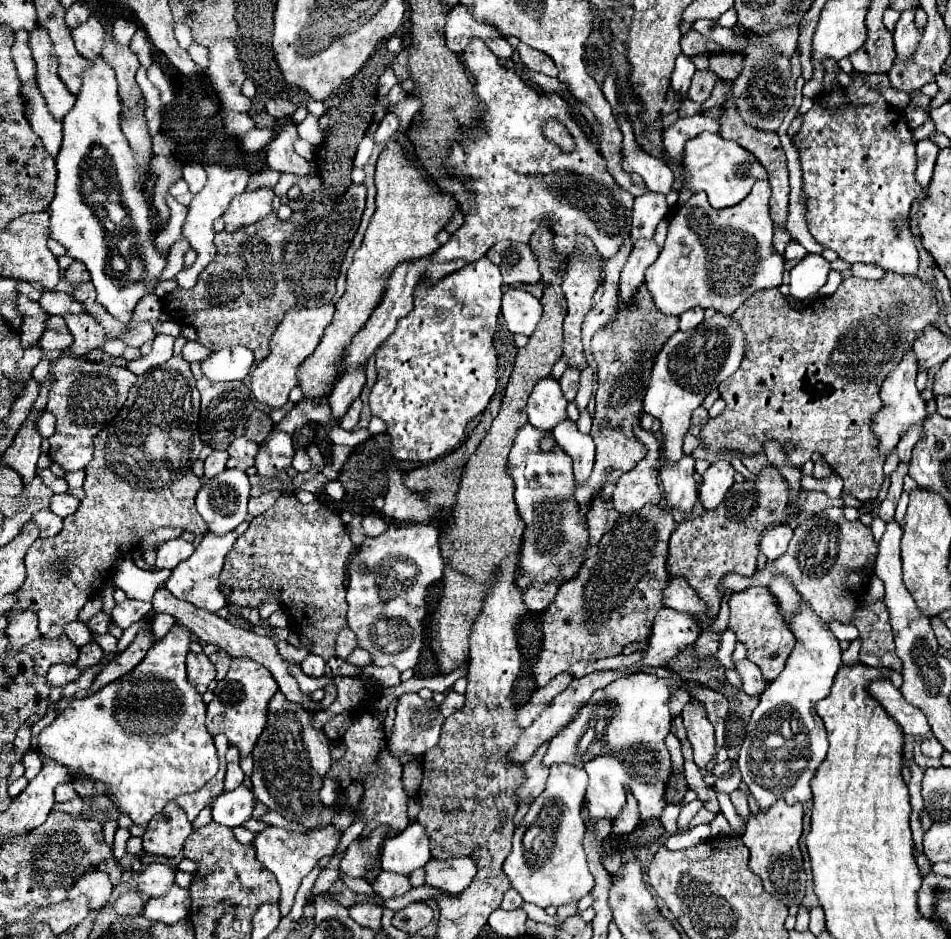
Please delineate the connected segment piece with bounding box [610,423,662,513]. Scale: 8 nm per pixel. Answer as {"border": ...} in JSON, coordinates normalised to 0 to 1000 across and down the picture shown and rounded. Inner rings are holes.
{"border":[[[673,450],[667,453],[667,465],[675,470],[681,482],[665,502],[654,506],[646,519],[641,534],[650,546],[669,544],[669,542],[675,542],[679,536],[694,536],[696,531],[696,523],[692,517],[696,474],[688,465],[688,461],[675,457]]]}

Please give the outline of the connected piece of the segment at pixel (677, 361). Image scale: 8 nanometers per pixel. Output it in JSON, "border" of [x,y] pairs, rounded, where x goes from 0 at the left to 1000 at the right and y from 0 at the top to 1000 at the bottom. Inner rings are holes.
{"border":[[[753,333],[749,340],[738,342],[732,350],[711,353],[688,382],[683,406],[677,419],[677,438],[696,448],[698,487],[713,491],[717,487],[717,468],[726,455],[726,444],[740,423],[766,404],[780,384],[782,357],[768,338]]]}

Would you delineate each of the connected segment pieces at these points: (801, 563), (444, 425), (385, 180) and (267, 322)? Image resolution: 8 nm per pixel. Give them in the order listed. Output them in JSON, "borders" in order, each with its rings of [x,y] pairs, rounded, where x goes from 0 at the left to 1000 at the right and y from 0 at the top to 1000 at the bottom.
{"borders":[[[[869,540],[862,546],[856,546],[854,551],[843,553],[835,561],[835,572],[829,580],[829,587],[805,600],[805,604],[795,610],[791,617],[782,617],[778,612],[766,612],[759,619],[759,627],[766,632],[780,629],[791,623],[808,623],[810,612],[824,610],[831,614],[831,619],[837,623],[837,627],[843,632],[845,640],[852,642],[856,653],[866,663],[890,663],[900,666],[904,672],[904,704],[917,710],[940,710],[940,715],[946,715],[944,698],[940,693],[940,678],[936,668],[936,655],[930,644],[930,640],[911,642],[911,627],[919,608],[919,595],[923,593],[923,583],[919,578],[919,570],[913,559],[906,559],[904,555],[892,555],[881,540]]],[[[507,274],[505,278],[498,278],[494,282],[490,282],[488,286],[463,297],[461,301],[456,304],[440,304],[437,306],[437,312],[435,312],[435,329],[431,335],[419,340],[416,344],[416,353],[397,370],[395,374],[395,408],[389,416],[389,438],[391,442],[400,444],[404,450],[406,450],[406,461],[410,463],[412,468],[412,474],[410,474],[410,482],[414,489],[419,491],[446,491],[450,493],[460,487],[465,487],[469,482],[478,478],[488,463],[488,457],[490,457],[490,450],[494,446],[498,446],[501,442],[505,442],[515,423],[519,421],[522,416],[522,397],[524,397],[524,380],[522,380],[522,372],[519,372],[519,355],[522,355],[522,346],[524,346],[524,335],[526,335],[526,318],[528,318],[528,293],[526,293],[526,286],[515,280],[511,274]]],[[[410,150],[406,154],[395,174],[395,225],[366,286],[364,312],[353,321],[351,340],[343,348],[336,367],[313,393],[313,412],[318,414],[320,425],[330,425],[330,429],[343,425],[358,399],[358,384],[368,367],[368,361],[372,361],[381,346],[385,346],[389,333],[404,312],[404,301],[412,286],[419,280],[454,272],[463,263],[458,257],[461,246],[471,237],[479,223],[482,216],[475,208],[456,203],[446,193],[437,178],[427,169],[421,152]]],[[[370,195],[368,201],[364,201],[364,206],[362,206],[360,210],[353,210],[353,212],[330,214],[330,216],[324,216],[322,220],[320,220],[320,214],[311,214],[311,216],[315,216],[315,218],[309,220],[309,227],[307,227],[307,231],[305,231],[303,235],[292,233],[292,231],[290,231],[290,225],[286,225],[284,229],[280,229],[280,233],[269,235],[267,240],[259,240],[259,242],[254,242],[254,244],[248,244],[246,248],[238,248],[238,246],[227,248],[227,252],[225,252],[225,261],[227,261],[227,265],[229,265],[227,274],[225,274],[223,280],[210,291],[208,301],[204,304],[204,308],[191,308],[191,306],[187,306],[187,308],[183,308],[181,312],[177,312],[177,314],[172,316],[172,333],[175,333],[181,342],[185,342],[187,346],[200,346],[200,348],[204,348],[206,355],[208,355],[208,363],[210,363],[212,367],[217,367],[217,370],[221,370],[221,372],[229,372],[229,370],[236,370],[236,367],[257,367],[257,370],[263,370],[263,372],[265,372],[265,376],[267,376],[267,380],[269,380],[269,387],[273,387],[273,384],[282,378],[282,363],[284,363],[284,357],[288,355],[288,350],[292,348],[292,344],[297,342],[297,338],[299,338],[299,333],[301,333],[303,329],[307,329],[307,327],[336,327],[336,325],[341,325],[341,323],[345,323],[345,321],[349,318],[349,314],[351,314],[351,310],[353,310],[355,286],[358,286],[358,282],[360,282],[360,278],[362,278],[362,272],[364,272],[364,267],[366,267],[366,263],[368,263],[368,259],[370,259],[374,246],[376,246],[376,240],[379,240],[379,231],[381,231],[381,225],[383,225],[383,214],[385,214],[385,199],[383,199],[383,195]]]]}

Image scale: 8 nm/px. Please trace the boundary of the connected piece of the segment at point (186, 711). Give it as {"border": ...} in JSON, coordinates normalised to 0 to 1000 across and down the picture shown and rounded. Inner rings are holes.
{"border":[[[183,666],[172,681],[160,687],[143,712],[88,744],[76,744],[74,751],[40,783],[42,802],[69,815],[80,830],[97,827],[111,834],[118,840],[124,859],[145,879],[154,879],[183,849],[217,836],[229,821],[227,796],[223,783],[215,774],[217,749],[196,723],[193,702],[200,693],[198,687],[198,672]]]}

